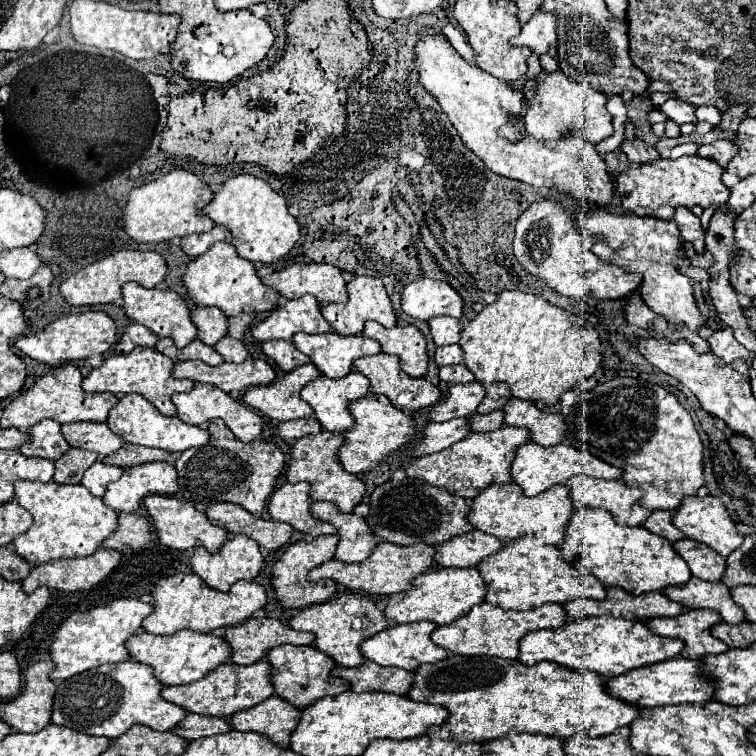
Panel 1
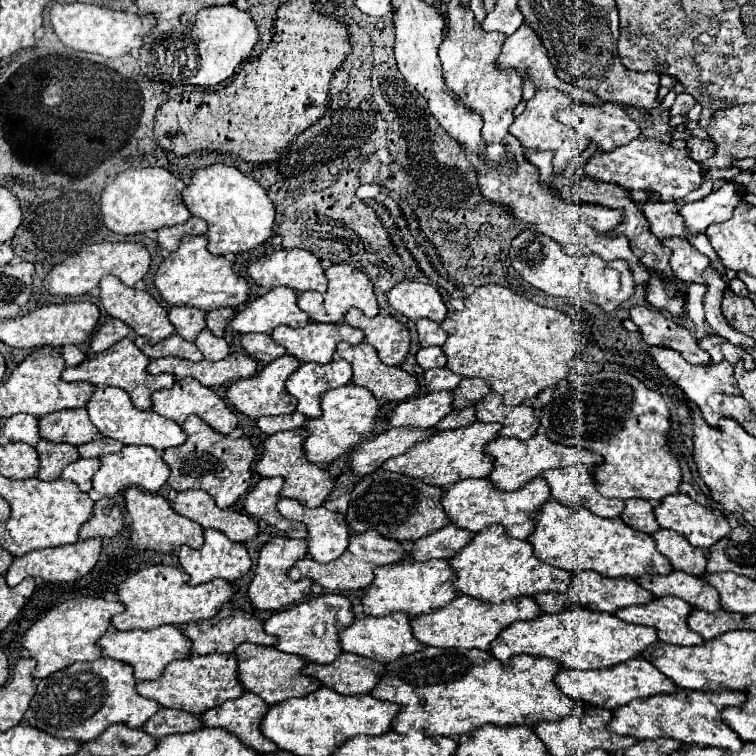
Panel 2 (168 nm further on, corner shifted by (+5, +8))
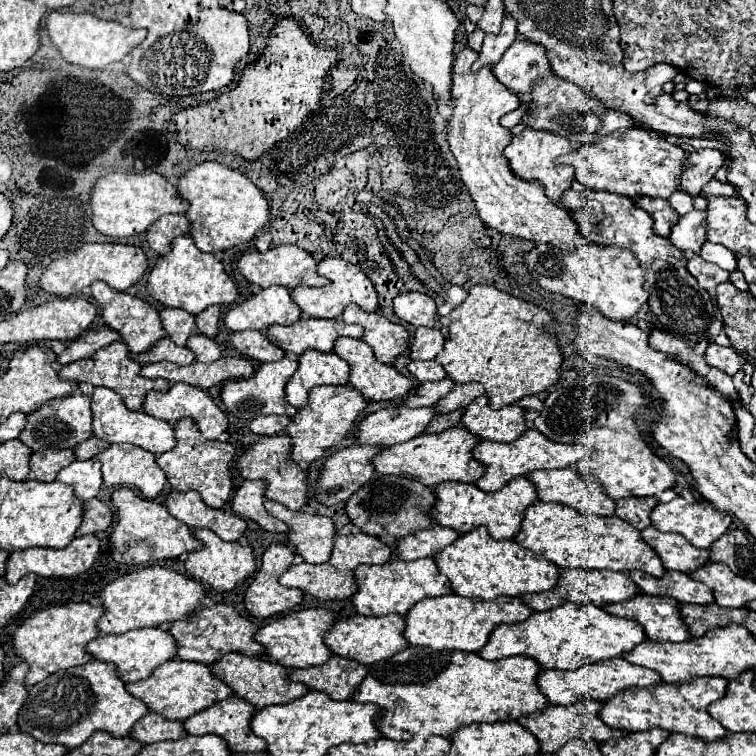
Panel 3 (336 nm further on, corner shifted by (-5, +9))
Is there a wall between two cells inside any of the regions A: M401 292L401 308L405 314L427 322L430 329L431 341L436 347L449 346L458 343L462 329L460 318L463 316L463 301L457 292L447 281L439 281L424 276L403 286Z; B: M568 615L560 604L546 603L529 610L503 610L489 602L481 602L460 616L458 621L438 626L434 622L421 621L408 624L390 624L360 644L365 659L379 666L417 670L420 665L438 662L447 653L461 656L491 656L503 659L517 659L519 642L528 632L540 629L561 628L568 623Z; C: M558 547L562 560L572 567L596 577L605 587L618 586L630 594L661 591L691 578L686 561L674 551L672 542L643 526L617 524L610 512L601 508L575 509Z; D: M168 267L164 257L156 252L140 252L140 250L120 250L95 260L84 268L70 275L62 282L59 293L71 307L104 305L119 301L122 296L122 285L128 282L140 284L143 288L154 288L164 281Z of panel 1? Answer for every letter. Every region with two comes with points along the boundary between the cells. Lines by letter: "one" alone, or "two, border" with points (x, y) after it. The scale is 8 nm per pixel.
A: two, border (459, 320), (449, 315), (437, 315), (432, 317), (427, 323)
B: two, border (436, 625), (429, 634), (429, 637), (434, 644), (447, 652)
C: one
D: one

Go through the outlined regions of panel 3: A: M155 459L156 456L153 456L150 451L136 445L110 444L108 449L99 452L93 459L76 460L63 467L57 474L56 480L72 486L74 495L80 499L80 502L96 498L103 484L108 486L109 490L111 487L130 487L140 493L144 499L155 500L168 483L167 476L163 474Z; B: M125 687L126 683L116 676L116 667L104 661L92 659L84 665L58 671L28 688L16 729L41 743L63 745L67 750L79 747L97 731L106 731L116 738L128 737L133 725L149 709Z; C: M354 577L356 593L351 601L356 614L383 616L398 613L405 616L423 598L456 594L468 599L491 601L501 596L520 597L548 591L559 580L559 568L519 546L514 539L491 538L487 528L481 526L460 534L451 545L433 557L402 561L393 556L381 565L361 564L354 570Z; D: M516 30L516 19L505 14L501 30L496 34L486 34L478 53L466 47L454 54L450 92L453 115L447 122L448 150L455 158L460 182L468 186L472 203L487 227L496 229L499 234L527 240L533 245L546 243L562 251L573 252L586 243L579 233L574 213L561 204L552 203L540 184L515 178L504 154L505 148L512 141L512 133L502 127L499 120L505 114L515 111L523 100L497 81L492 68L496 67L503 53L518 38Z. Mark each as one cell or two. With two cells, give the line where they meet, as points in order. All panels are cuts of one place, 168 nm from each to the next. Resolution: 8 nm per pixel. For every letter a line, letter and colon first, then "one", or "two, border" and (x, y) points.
A: two, border (93, 459), (99, 462), (101, 477), (104, 483)
B: one
C: two, border (432, 557), (436, 568), (446, 578), (453, 593)
D: two, border (478, 53), (471, 66), (476, 71), (484, 66), (491, 68)

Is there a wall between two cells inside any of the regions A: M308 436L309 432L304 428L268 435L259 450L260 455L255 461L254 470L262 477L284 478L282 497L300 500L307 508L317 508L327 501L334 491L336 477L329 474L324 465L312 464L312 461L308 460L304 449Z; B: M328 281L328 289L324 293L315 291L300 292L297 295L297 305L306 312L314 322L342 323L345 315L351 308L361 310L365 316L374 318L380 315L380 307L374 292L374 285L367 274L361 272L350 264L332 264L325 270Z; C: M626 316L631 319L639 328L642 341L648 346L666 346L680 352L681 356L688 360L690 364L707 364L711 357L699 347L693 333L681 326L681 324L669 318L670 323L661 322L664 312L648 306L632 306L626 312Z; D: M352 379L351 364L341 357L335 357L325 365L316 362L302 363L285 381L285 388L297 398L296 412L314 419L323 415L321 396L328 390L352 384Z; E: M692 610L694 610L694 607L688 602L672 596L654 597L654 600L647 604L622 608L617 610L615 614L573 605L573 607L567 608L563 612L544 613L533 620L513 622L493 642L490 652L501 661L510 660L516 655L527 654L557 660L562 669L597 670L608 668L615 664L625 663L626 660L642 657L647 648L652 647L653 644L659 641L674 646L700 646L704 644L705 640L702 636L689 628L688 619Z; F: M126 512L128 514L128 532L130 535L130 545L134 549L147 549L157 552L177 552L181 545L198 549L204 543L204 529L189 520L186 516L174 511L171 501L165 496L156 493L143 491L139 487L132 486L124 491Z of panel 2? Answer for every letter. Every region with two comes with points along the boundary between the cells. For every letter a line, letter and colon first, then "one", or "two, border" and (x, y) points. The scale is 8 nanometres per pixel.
A: one
B: one
C: one
D: one
E: two, border (615, 615), (631, 623), (651, 625), (656, 630), (660, 640)
F: one

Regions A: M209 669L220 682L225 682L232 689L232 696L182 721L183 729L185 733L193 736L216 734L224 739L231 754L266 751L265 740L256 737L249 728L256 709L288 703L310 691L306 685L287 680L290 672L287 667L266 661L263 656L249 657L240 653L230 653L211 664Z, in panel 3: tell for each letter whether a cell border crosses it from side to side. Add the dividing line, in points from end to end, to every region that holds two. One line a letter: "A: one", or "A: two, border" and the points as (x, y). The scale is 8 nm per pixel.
A: two, border (232, 694), (242, 698), (256, 708)

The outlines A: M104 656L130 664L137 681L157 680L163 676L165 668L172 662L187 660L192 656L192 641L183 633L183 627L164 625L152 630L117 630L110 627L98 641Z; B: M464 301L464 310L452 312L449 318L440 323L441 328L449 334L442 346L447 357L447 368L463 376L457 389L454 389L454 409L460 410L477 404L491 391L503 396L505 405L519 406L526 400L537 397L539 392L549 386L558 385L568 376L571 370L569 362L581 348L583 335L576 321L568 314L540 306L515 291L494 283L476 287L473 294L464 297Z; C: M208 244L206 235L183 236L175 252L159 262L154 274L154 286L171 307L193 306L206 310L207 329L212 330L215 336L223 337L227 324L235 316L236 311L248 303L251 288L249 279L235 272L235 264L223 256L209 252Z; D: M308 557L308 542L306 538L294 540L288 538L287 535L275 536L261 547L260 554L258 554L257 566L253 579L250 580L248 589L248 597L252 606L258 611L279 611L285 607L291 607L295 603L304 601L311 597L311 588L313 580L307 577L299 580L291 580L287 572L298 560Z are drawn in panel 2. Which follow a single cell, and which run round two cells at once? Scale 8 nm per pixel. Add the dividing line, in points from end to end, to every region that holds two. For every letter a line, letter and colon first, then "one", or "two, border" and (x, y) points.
A: one
B: two, border (463, 377), (480, 376), (489, 385), (491, 390)
C: two, border (236, 310), (232, 307), (224, 306), (211, 309), (208, 312)
D: one

